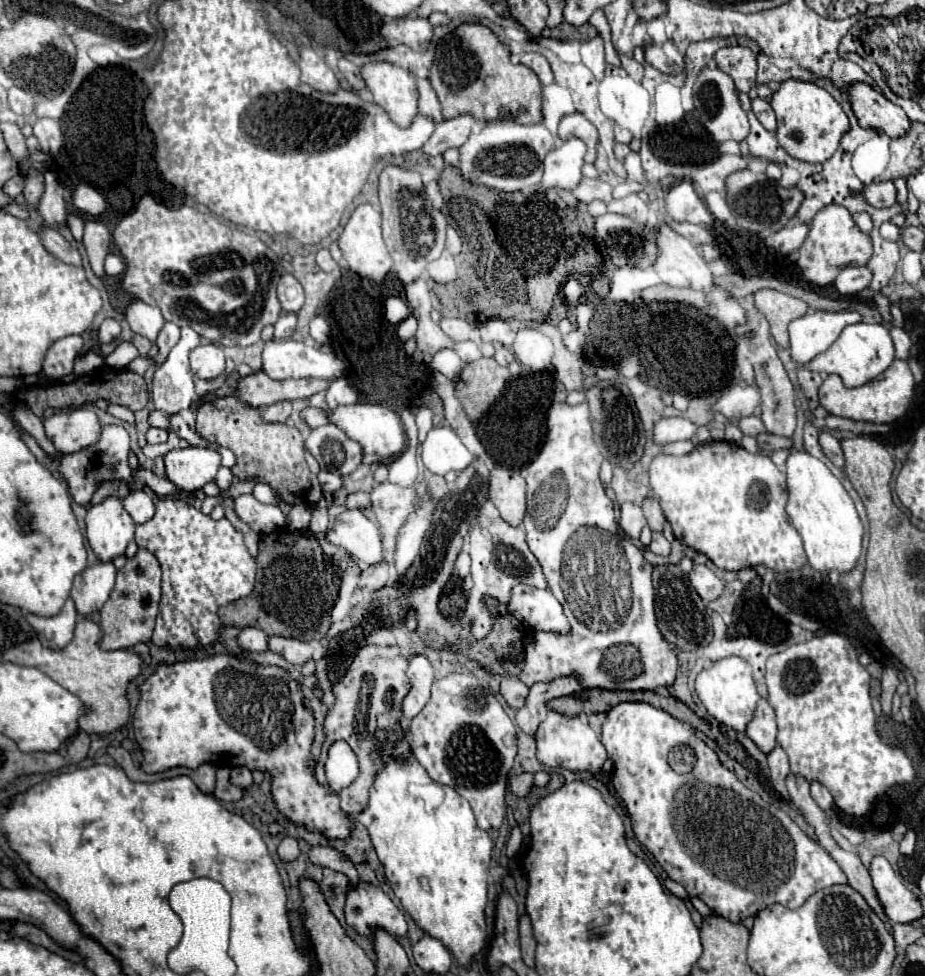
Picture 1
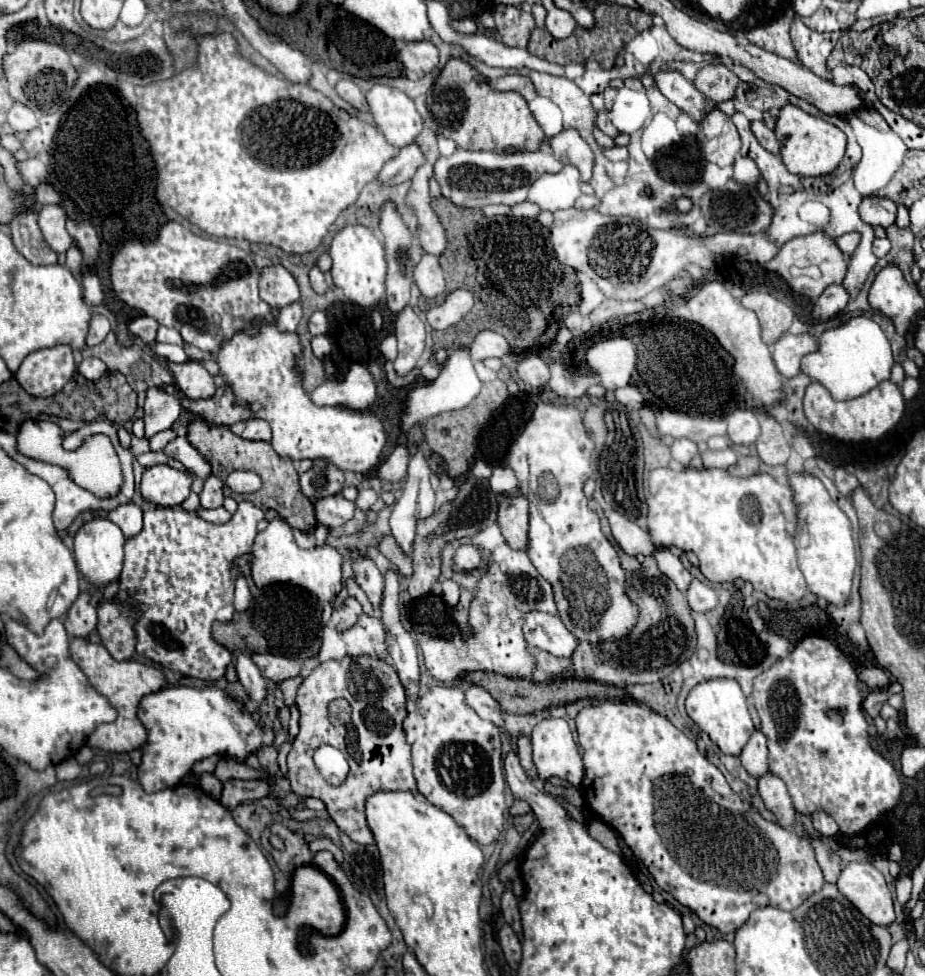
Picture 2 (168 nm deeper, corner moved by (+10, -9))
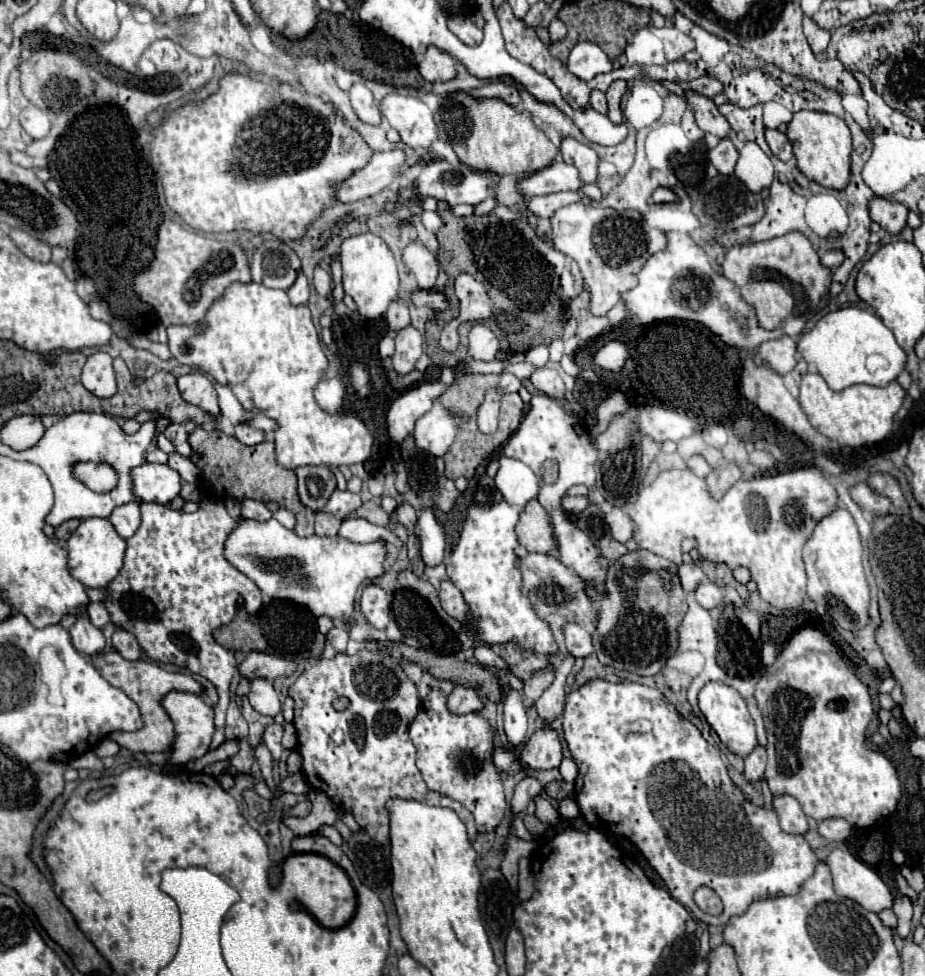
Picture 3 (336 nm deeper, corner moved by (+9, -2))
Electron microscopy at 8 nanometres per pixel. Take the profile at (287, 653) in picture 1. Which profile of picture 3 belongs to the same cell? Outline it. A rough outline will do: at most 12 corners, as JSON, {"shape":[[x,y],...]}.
{"shape":[[250,652],[238,670],[250,682],[292,676],[296,662]]}

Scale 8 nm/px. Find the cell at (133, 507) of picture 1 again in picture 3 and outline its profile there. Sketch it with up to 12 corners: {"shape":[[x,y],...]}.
{"shape":[[138,502],[116,508],[110,522],[124,540],[140,526]]}

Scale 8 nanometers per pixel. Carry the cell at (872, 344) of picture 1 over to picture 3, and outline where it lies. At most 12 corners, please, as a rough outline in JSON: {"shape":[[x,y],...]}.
{"shape":[[856,306],[822,316],[798,350],[832,390],[888,386],[906,352]]}

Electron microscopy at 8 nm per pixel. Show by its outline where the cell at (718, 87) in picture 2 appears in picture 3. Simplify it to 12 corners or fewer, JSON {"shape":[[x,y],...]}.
{"shape":[[710,76],[690,80],[688,90],[716,96],[722,84]]}

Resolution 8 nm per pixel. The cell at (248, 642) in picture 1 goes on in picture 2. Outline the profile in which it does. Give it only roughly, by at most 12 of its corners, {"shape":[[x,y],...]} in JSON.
{"shape":[[251,655],[235,657],[237,677],[249,699],[261,703],[267,685]]}

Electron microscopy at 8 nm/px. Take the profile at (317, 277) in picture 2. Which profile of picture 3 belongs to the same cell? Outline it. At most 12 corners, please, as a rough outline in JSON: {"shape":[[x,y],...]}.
{"shape":[[314,268],[314,288],[320,296],[332,292],[332,276]]}

